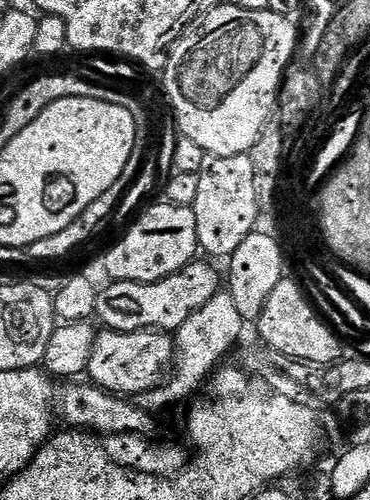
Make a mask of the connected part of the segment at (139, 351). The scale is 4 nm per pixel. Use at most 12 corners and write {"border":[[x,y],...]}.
{"border":[[97,332],[85,374],[119,397],[163,382],[175,340]]}

